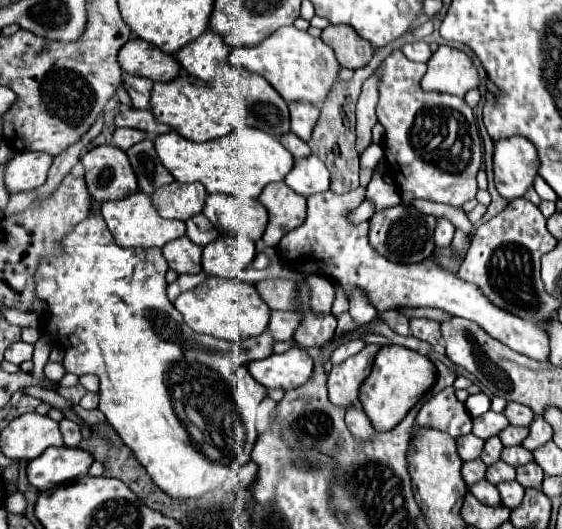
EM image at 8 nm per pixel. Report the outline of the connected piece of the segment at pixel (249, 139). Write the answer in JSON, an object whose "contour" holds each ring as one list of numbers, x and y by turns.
{"contour":[[250,126,238,128,228,136,208,142,192,142,176,132,168,132,156,136,154,146,162,164,178,182,202,182,210,194,220,192,242,200,258,200,262,188,270,182,284,182,284,176,294,164,292,154,280,144,276,136]]}

